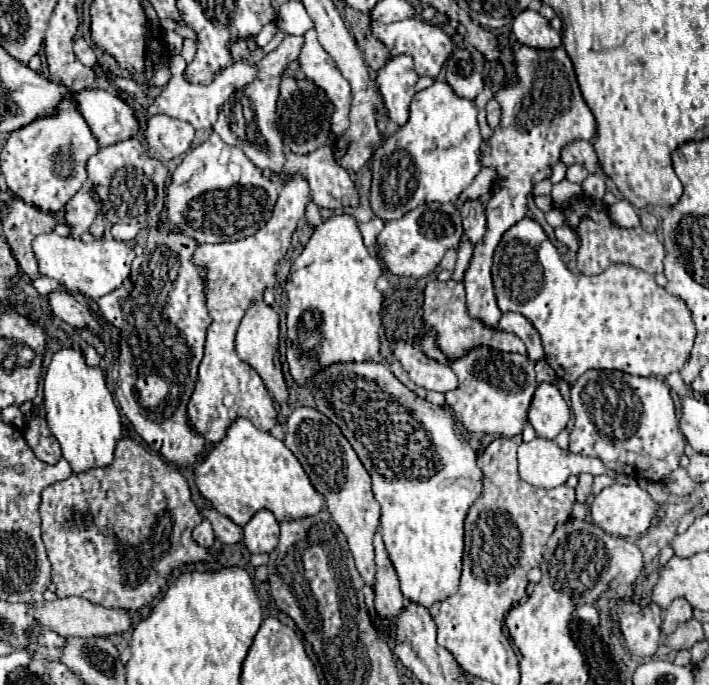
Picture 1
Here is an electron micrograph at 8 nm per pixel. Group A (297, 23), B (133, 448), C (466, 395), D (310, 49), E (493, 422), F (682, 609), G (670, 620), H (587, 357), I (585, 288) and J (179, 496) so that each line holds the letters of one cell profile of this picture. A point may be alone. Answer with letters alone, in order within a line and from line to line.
A
B J
C E
D
F G
H I

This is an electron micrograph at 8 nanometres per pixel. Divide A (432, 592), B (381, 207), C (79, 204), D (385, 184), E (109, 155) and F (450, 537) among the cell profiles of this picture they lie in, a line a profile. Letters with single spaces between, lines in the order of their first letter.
A F
B D
C
E

